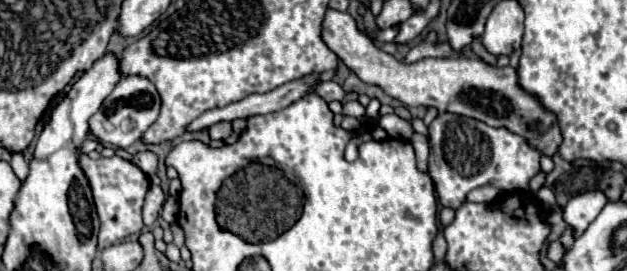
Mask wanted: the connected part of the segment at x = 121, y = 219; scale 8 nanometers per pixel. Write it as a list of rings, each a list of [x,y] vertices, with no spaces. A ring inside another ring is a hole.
[[[83,154],[79,158],[79,162],[81,162],[81,168],[87,172],[87,178],[91,180],[93,200],[95,200],[97,214],[101,220],[99,248],[107,248],[107,246],[115,244],[117,240],[123,240],[125,236],[141,232],[143,230],[141,206],[143,206],[145,194],[149,190],[149,178],[133,162],[123,160],[119,156],[91,160],[87,154]]]

